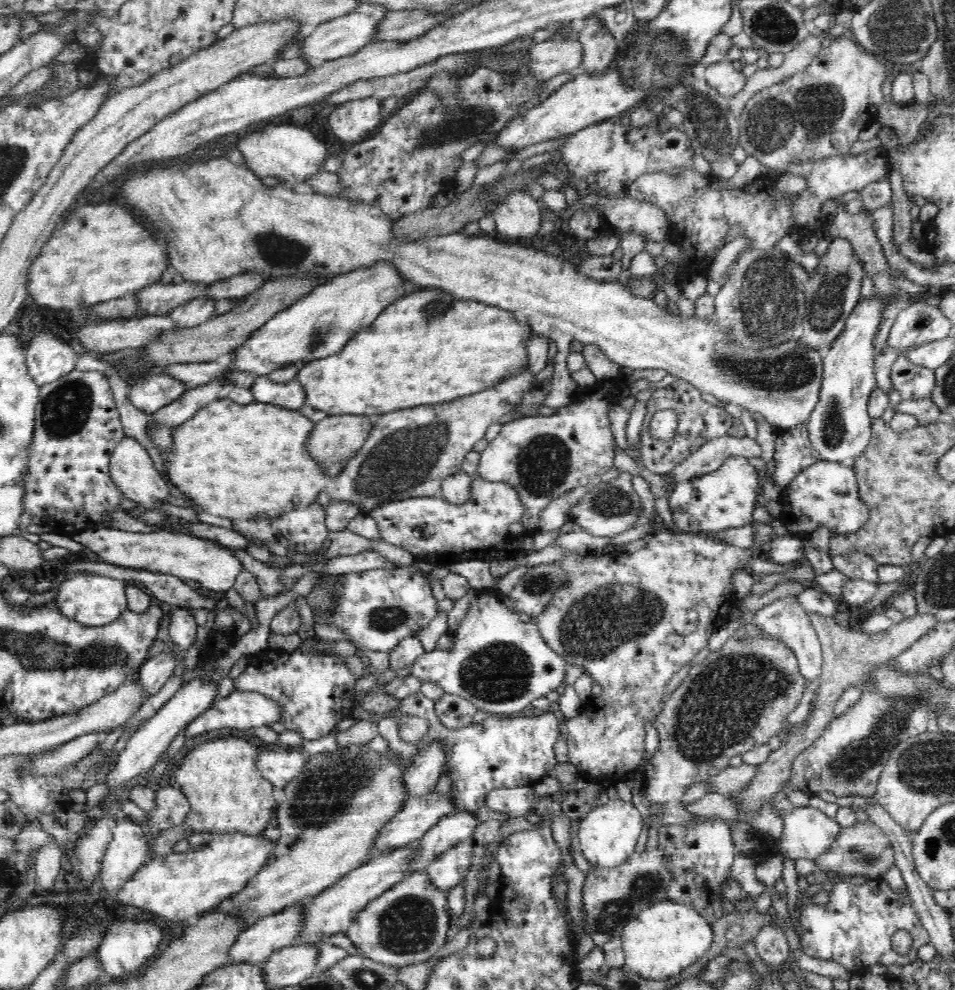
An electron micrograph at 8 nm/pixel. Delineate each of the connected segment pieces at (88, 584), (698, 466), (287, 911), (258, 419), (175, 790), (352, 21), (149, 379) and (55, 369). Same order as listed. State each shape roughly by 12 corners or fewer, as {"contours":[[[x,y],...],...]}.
{"contours":[[[69,574],[54,608],[87,628],[127,609],[125,581]],[[726,434],[704,444],[666,476],[673,486],[716,472],[730,456],[761,457],[747,436]],[[303,905],[252,922],[228,950],[232,965],[263,966],[294,945]],[[234,395],[172,431],[167,479],[200,511],[280,516],[330,478],[314,419]],[[165,784],[156,791],[158,808],[147,813],[144,831],[182,824],[190,812],[186,793]],[[362,2],[353,14],[319,24],[298,56],[316,67],[356,54],[388,11]],[[148,373],[129,386],[136,408],[152,415],[182,398],[188,383]],[[38,332],[26,347],[39,387],[70,374],[74,345]]]}

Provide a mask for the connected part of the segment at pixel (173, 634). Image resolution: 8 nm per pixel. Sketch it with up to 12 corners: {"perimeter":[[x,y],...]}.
{"perimeter":[[173,607],[168,636],[184,658],[198,624],[190,608]]}

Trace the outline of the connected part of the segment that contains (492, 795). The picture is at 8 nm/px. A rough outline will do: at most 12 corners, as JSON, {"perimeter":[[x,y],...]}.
{"perimeter":[[532,786],[493,788],[484,806],[508,817],[528,816]]}

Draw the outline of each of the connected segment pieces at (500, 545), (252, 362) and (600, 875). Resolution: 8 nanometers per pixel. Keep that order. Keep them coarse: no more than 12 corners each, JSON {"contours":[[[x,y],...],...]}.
{"contours":[[[472,477],[464,504],[422,496],[369,514],[416,561],[524,558],[560,531],[510,535],[507,483]],[[385,262],[316,285],[229,354],[266,377],[336,355],[405,285]],[[635,852],[585,873],[582,901],[596,946],[674,881],[668,852]]]}

